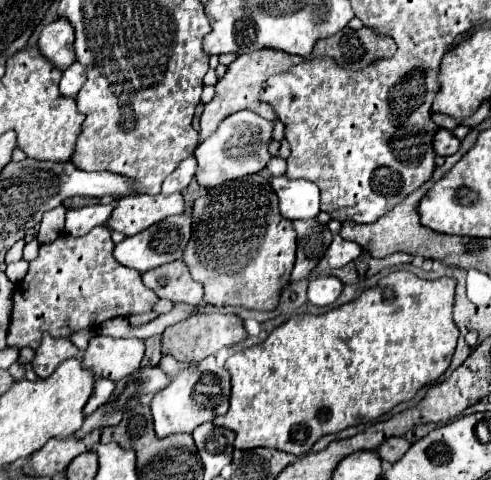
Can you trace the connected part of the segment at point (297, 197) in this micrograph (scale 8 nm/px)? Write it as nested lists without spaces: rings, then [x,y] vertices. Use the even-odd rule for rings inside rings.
[[[288,176],[270,178],[280,198],[280,214],[288,220],[310,220],[320,212],[320,192],[310,180],[290,180]]]

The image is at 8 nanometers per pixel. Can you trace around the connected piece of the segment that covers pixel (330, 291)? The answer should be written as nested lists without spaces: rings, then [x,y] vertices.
[[[320,276],[314,278],[308,286],[308,300],[314,306],[328,306],[336,302],[336,298],[342,292],[342,282],[334,276]]]

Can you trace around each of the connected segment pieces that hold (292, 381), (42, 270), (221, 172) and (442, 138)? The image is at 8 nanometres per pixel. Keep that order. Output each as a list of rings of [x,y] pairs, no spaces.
[[[398,270],[398,272],[392,272],[390,276],[386,276],[384,280],[380,280],[374,288],[364,290],[356,300],[352,300],[352,302],[348,302],[344,306],[338,306],[338,308],[334,308],[334,310],[330,310],[326,314],[320,314],[320,316],[300,314],[300,316],[290,318],[282,326],[274,328],[272,334],[262,344],[246,348],[242,352],[236,352],[236,354],[232,354],[226,360],[226,370],[232,376],[230,408],[228,408],[228,412],[224,416],[214,418],[214,424],[236,432],[234,448],[238,448],[238,450],[252,450],[252,448],[264,446],[264,448],[276,448],[276,450],[282,450],[282,452],[288,452],[288,454],[302,456],[302,454],[308,454],[312,450],[312,446],[316,444],[316,440],[326,436],[326,434],[338,434],[338,432],[342,432],[348,426],[358,426],[358,424],[372,422],[372,420],[384,416],[396,404],[400,404],[404,400],[412,400],[416,396],[418,388],[424,388],[426,384],[438,380],[448,370],[452,354],[454,354],[454,348],[456,348],[456,340],[458,340],[458,334],[460,334],[456,324],[454,324],[454,320],[452,320],[454,288],[456,288],[456,278],[444,276],[440,280],[422,280],[416,274],[412,274],[412,272]]]
[[[106,226],[92,228],[86,236],[76,238],[70,234],[58,236],[50,244],[40,244],[38,258],[30,262],[30,270],[22,282],[16,284],[18,290],[14,290],[14,308],[12,308],[12,322],[8,328],[6,342],[12,348],[32,348],[36,350],[42,342],[42,334],[48,332],[52,338],[68,338],[70,334],[82,330],[82,328],[98,328],[102,322],[116,318],[116,316],[132,316],[132,314],[144,314],[150,312],[156,304],[158,296],[150,292],[150,288],[144,286],[140,272],[130,270],[122,266],[114,256],[114,242],[110,238],[110,230]]]
[[[240,110],[240,112],[226,116],[218,124],[214,136],[210,136],[202,144],[198,144],[198,148],[194,152],[194,156],[198,160],[196,182],[210,190],[214,186],[224,184],[226,180],[236,180],[242,176],[262,172],[272,158],[268,152],[268,146],[272,142],[272,130],[274,130],[274,122],[258,116],[252,110]]]
[[[438,128],[432,144],[434,144],[434,152],[444,158],[452,156],[460,148],[460,140],[450,130],[444,130],[444,128]]]

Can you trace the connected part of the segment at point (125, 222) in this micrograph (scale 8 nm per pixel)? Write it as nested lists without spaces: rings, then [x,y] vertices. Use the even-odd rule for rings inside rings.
[[[180,192],[168,196],[166,194],[124,196],[122,200],[116,202],[106,226],[126,236],[134,236],[146,230],[148,226],[182,212],[184,212],[184,200]]]

